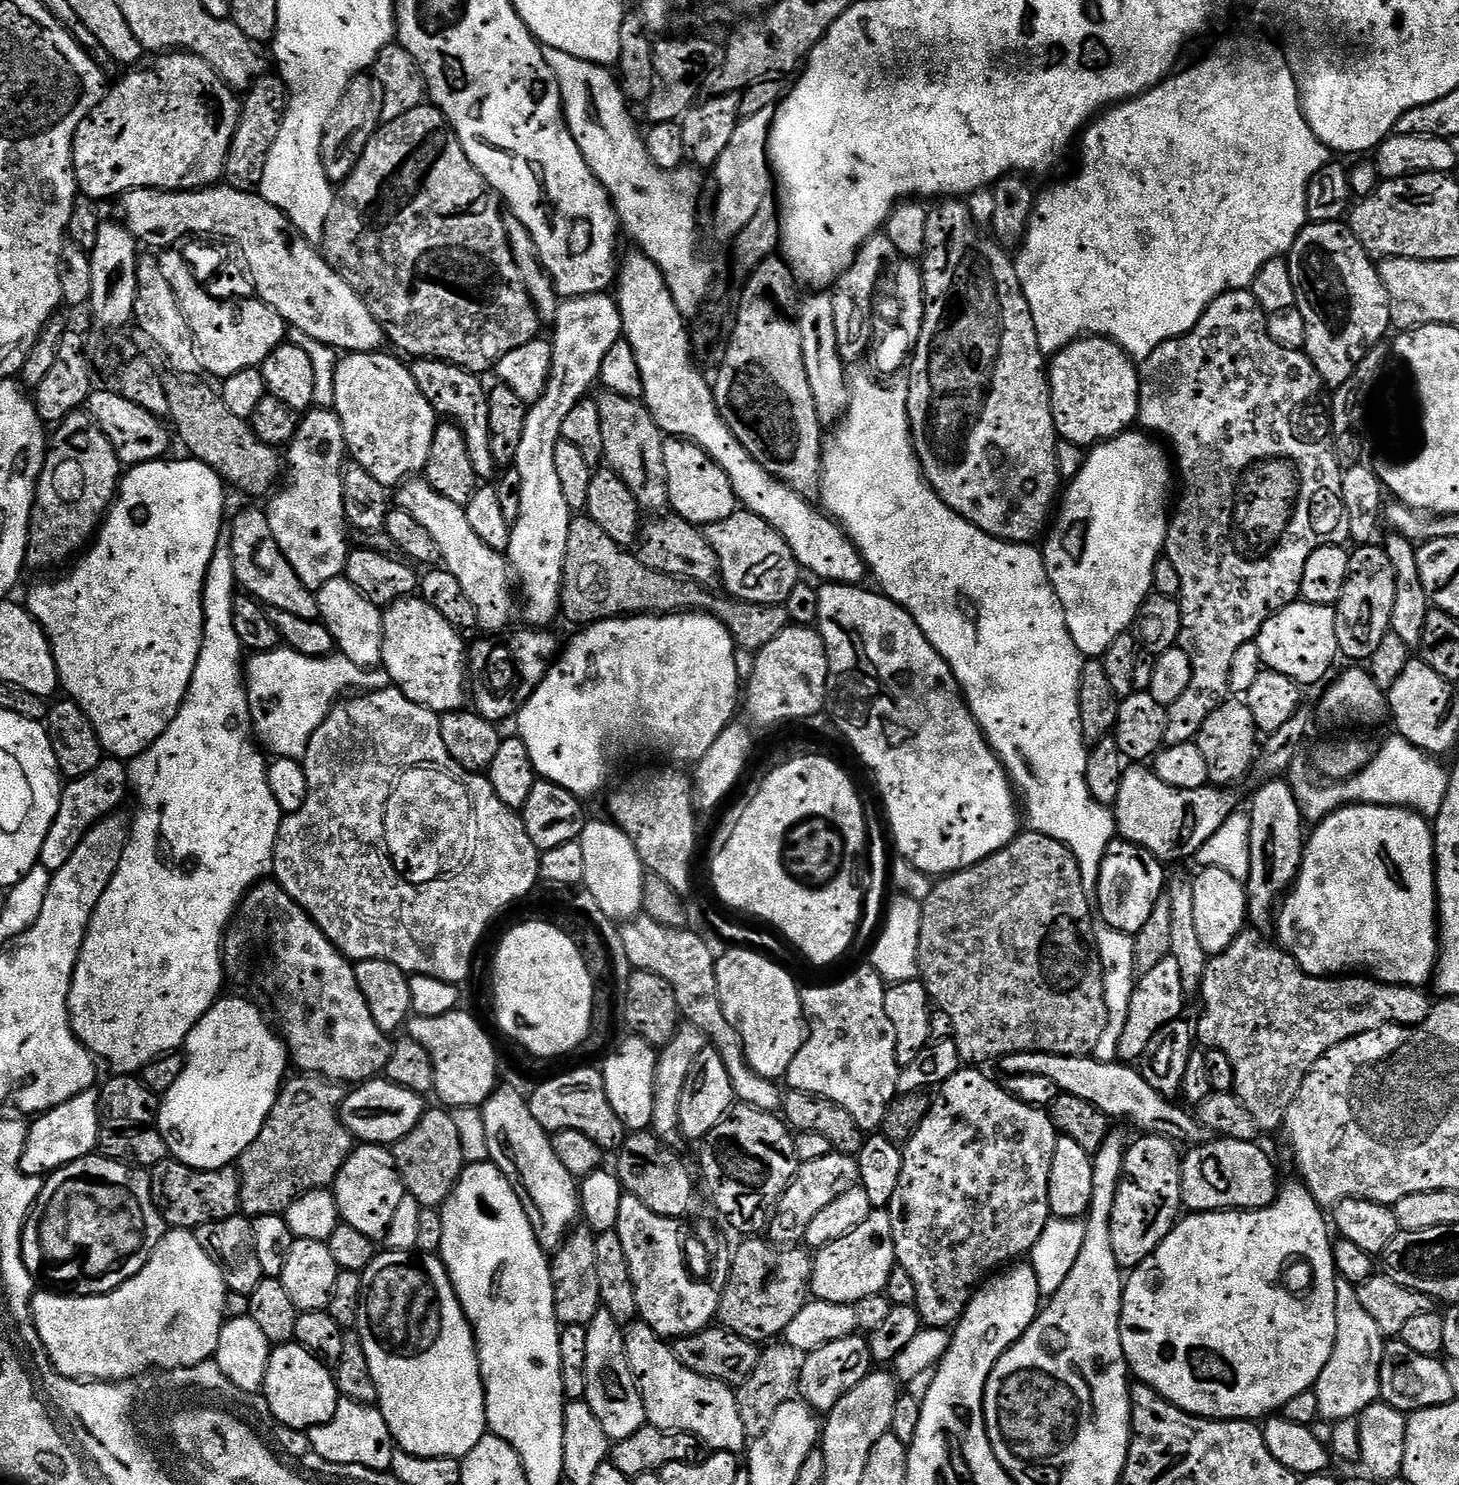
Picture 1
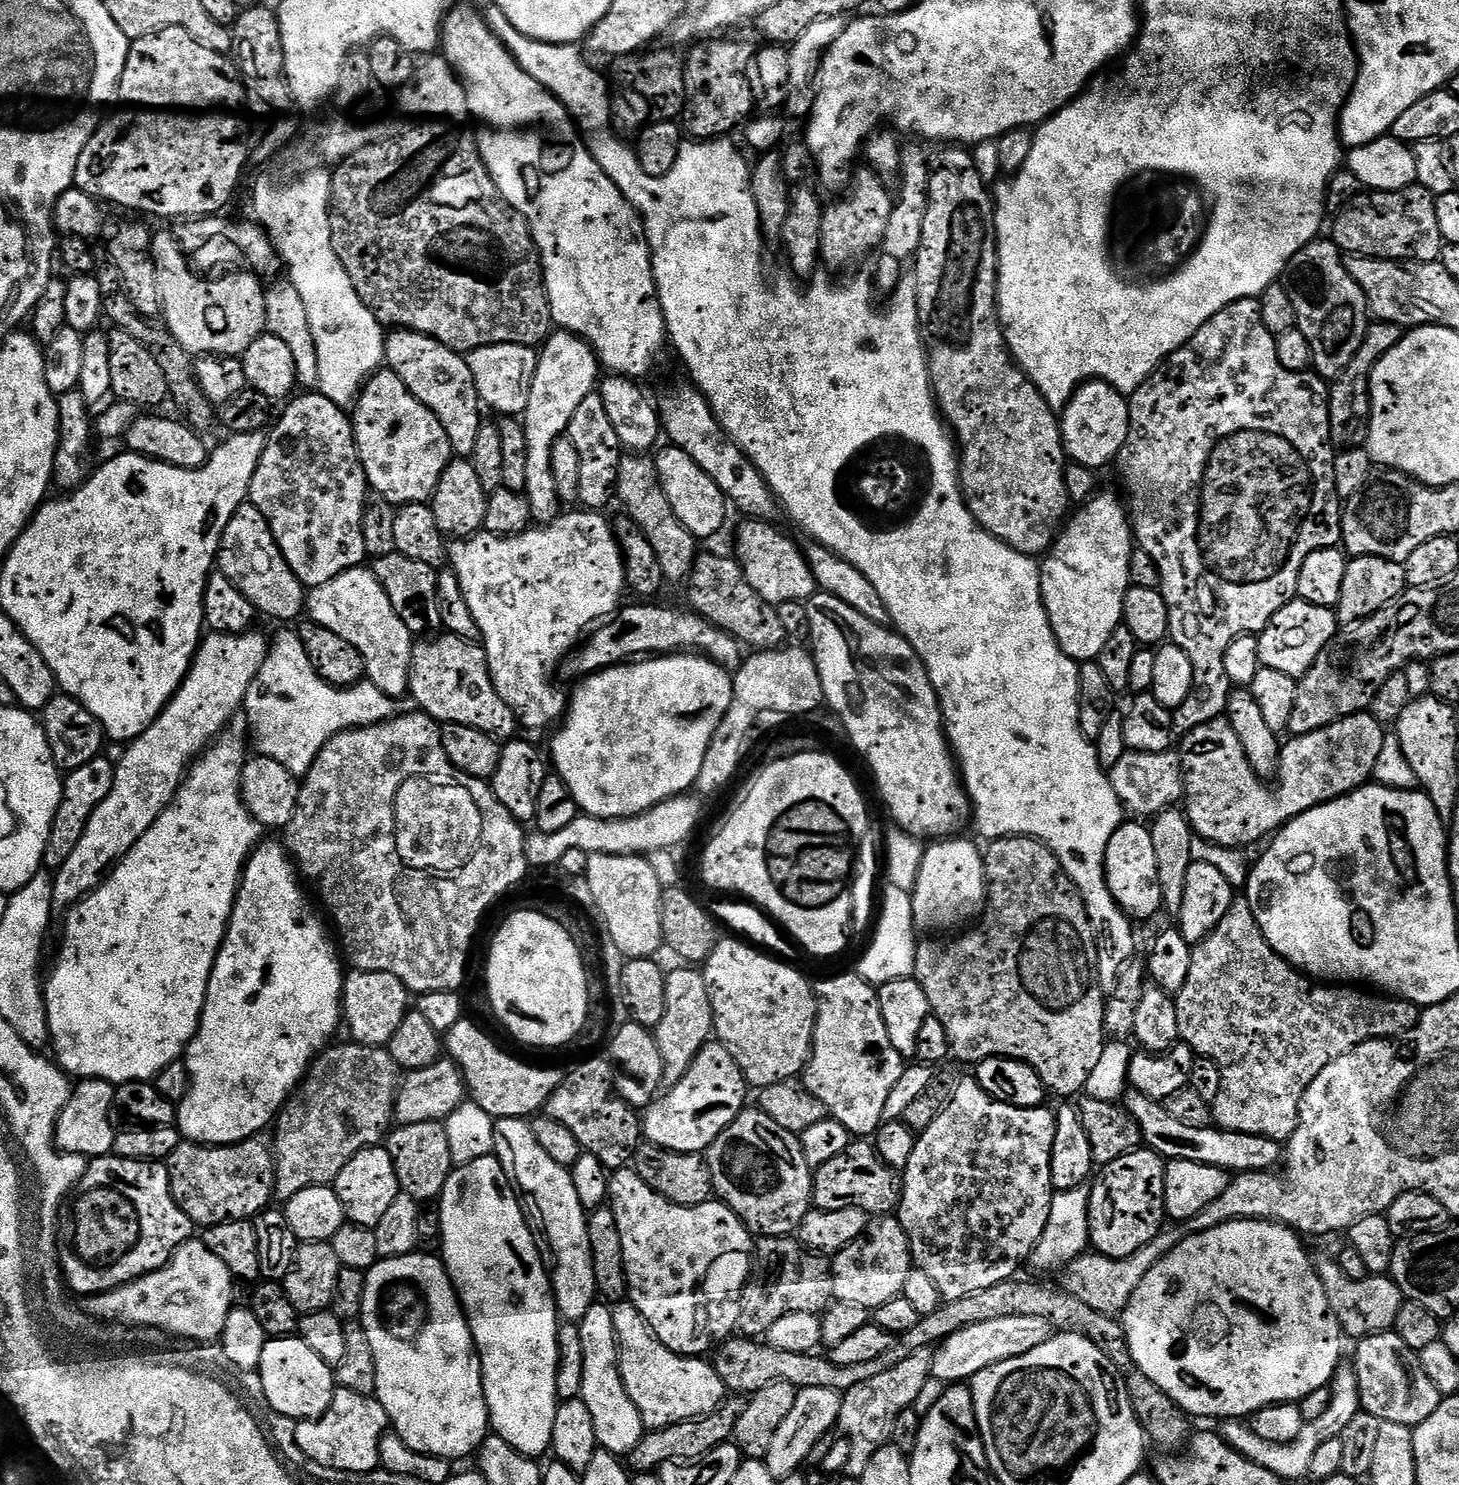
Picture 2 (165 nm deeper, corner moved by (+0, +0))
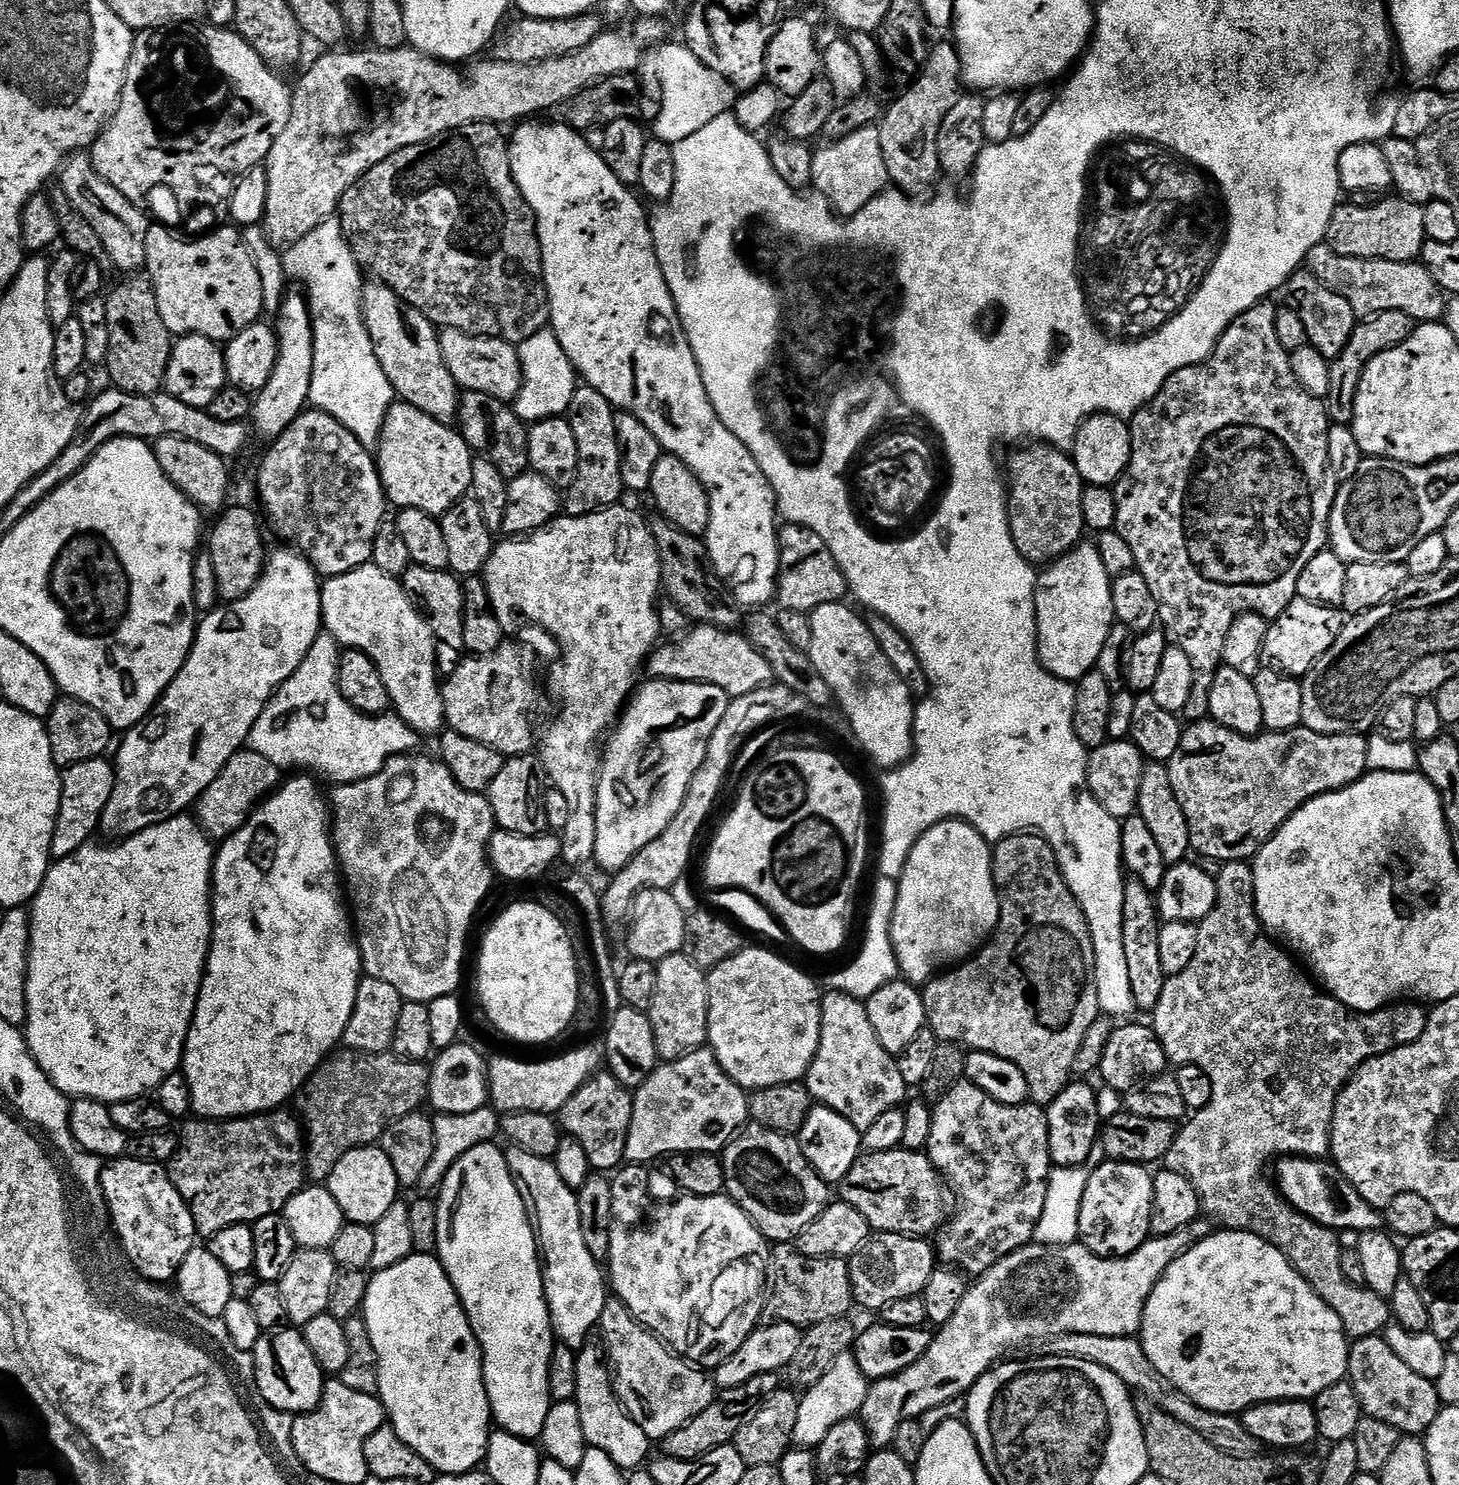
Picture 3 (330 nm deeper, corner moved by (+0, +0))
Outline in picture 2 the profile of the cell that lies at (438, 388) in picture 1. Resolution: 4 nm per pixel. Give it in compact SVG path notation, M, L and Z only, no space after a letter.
M392 330L384 341L384 364L387 371L398 374L406 390L410 390L410 394L414 394L414 398L418 398L418 402L422 402L422 406L429 408L434 418L442 422L442 430L446 430L450 438L453 453L460 458L470 458L482 423L482 405L467 359L426 334Z

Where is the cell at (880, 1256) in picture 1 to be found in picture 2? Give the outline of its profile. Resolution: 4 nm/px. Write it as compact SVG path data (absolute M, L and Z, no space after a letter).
M885 1214L869 1219L866 1230L850 1246L831 1257L832 1295L836 1300L851 1302L874 1310L901 1295L906 1278L912 1273L912 1251L895 1215Z

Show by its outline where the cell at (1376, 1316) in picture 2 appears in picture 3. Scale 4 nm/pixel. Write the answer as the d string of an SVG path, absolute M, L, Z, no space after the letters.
M1229 860L1221 863L1220 872L1215 877L1216 905L1214 910L1210 910L1210 914L1206 914L1204 920L1199 921L1198 950L1194 954L1194 959L1191 960L1190 966L1186 966L1186 970L1182 970L1182 974L1169 976L1166 986L1162 990L1162 999L1159 1000L1156 1009L1150 1013L1150 1027L1156 1033L1156 1037L1162 1042L1164 1052L1168 1056L1169 1061L1176 1066L1182 1064L1198 1065L1212 1083L1210 1102L1183 1125L1185 1128L1181 1127L1177 1131L1174 1146L1170 1146L1170 1150L1163 1158L1163 1167L1169 1172L1183 1172L1190 1182L1190 1186L1194 1186L1194 1190L1198 1194L1200 1206L1205 1217L1211 1218L1217 1225L1223 1226L1225 1229L1249 1232L1274 1245L1291 1262L1294 1270L1298 1270L1298 1274L1302 1274L1302 1278L1306 1278L1306 1282L1315 1290L1318 1298L1322 1298L1322 1302L1326 1302L1326 1306L1330 1306L1330 1310L1334 1310L1334 1314L1338 1314L1338 1318L1344 1327L1345 1336L1352 1340L1361 1340L1367 1336L1379 1336L1392 1320L1392 1309L1389 1301L1383 1296L1374 1294L1368 1288L1359 1288L1348 1281L1346 1274L1342 1274L1342 1262L1340 1261L1342 1249L1339 1235L1333 1232L1331 1228L1314 1222L1309 1216L1304 1216L1294 1206L1290 1206L1288 1201L1280 1195L1279 1187L1269 1177L1269 1181L1264 1177L1264 1167L1268 1163L1271 1165L1277 1158L1291 1155L1309 1158L1327 1157L1332 1147L1334 1106L1336 1105L1338 1094L1344 1089L1345 1082L1367 1060L1372 1060L1375 1056L1380 1056L1384 1052L1391 1052L1393 1048L1400 1048L1403 1044L1413 1044L1415 1040L1422 1038L1422 1030L1426 1030L1428 1012L1425 1009L1420 1009L1423 1007L1416 1002L1397 1002L1389 1004L1386 1008L1379 1008L1376 1012L1354 1012L1350 1008L1345 1008L1343 1004L1339 1004L1327 992L1317 987L1307 975L1304 977L1300 973L1301 965L1299 963L1296 965L1291 960L1293 957L1273 937L1265 933L1264 926L1260 923L1260 915L1256 913L1256 891L1254 890L1252 864L1242 860Z

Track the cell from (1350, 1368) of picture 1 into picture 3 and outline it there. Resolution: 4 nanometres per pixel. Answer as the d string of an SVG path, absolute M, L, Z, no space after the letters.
M1066 1334L1057 1336L1051 1341L1051 1351L1062 1358L1078 1358L1086 1362L1094 1362L1106 1370L1110 1370L1133 1393L1144 1395L1147 1400L1162 1406L1166 1414L1178 1418L1178 1422L1186 1422L1190 1430L1198 1430L1210 1446L1218 1446L1228 1456L1255 1456L1258 1452L1258 1442L1246 1430L1243 1419L1239 1415L1226 1412L1211 1412L1198 1406L1166 1374L1158 1371L1158 1366L1150 1362L1143 1344L1131 1336L1099 1336L1098 1334Z

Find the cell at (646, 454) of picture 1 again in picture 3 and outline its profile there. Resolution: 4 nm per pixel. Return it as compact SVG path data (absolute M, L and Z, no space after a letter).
M656 518L656 521L653 519L650 527L654 542L658 546L660 578L667 599L673 600L678 610L682 610L682 614L686 614L689 621L697 625L709 624L725 630L739 629L742 624L741 609L726 591L725 581L716 575L712 559L708 556L707 543L699 536L691 536L678 530L663 518Z

